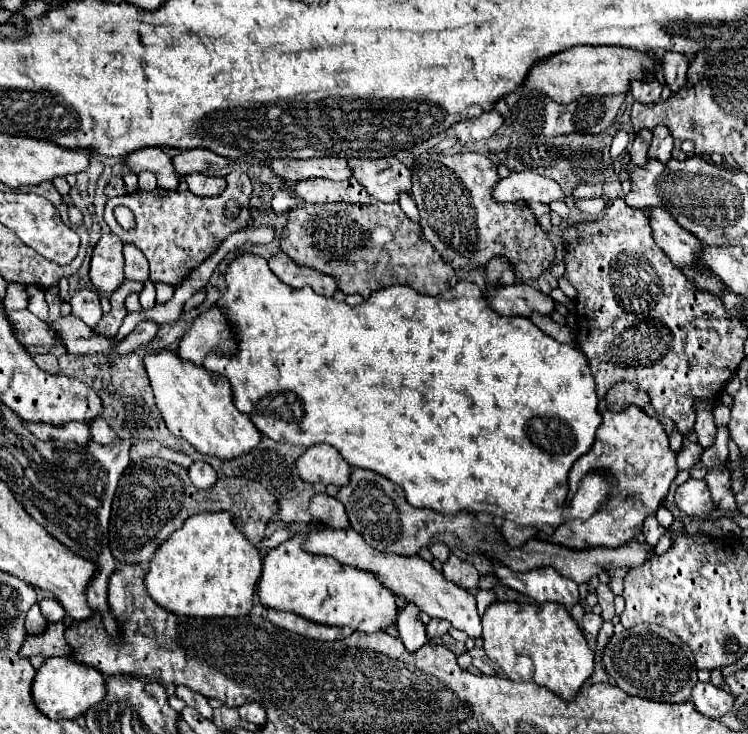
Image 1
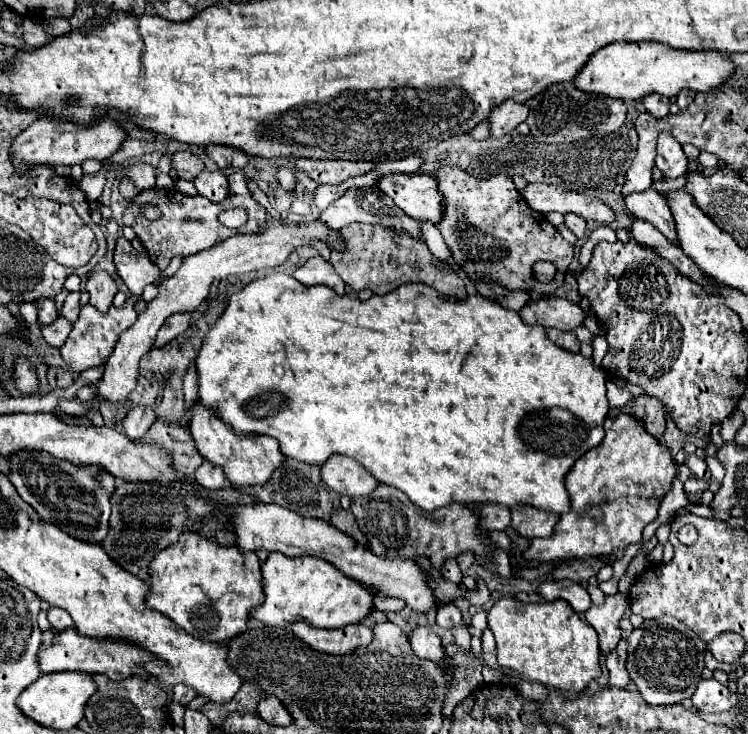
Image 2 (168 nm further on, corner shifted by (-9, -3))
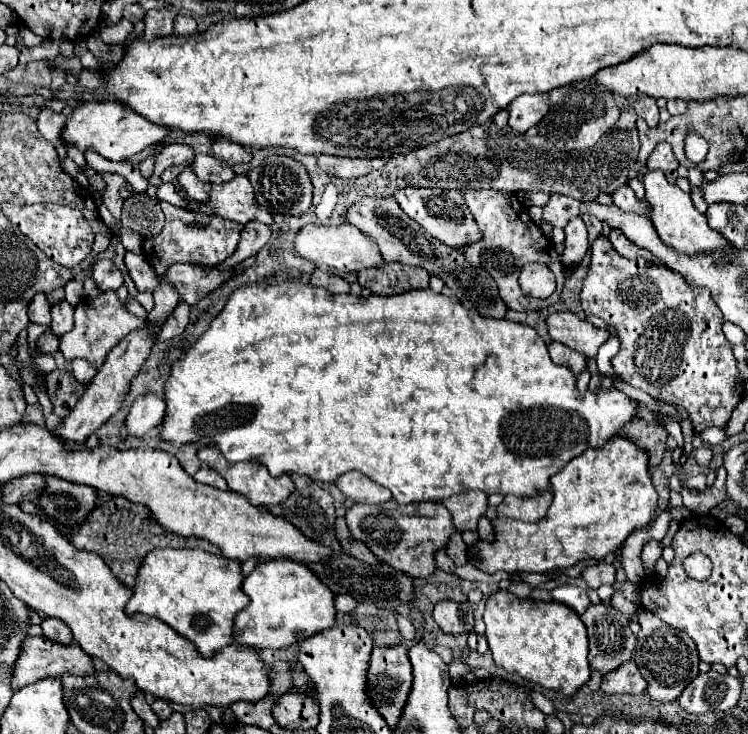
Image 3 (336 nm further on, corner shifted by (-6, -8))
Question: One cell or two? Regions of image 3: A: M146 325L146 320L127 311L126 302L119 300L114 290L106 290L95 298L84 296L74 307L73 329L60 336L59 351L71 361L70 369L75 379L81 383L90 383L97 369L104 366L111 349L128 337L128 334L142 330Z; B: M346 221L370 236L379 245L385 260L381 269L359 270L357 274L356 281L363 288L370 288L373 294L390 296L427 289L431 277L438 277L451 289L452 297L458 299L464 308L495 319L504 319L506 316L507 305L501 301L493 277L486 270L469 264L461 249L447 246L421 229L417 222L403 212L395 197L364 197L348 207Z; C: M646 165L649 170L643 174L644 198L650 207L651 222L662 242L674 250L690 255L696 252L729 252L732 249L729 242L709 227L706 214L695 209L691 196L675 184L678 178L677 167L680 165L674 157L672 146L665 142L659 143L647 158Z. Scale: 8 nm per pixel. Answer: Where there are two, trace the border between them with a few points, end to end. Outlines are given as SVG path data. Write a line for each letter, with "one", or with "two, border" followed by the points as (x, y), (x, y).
A: two, border (71, 362), (76, 357), (83, 357), (96, 369)
B: two, border (385, 263), (398, 261), (406, 265), (417, 265), (431, 276)
C: two, border (649, 169), (658, 169), (669, 182), (674, 183)

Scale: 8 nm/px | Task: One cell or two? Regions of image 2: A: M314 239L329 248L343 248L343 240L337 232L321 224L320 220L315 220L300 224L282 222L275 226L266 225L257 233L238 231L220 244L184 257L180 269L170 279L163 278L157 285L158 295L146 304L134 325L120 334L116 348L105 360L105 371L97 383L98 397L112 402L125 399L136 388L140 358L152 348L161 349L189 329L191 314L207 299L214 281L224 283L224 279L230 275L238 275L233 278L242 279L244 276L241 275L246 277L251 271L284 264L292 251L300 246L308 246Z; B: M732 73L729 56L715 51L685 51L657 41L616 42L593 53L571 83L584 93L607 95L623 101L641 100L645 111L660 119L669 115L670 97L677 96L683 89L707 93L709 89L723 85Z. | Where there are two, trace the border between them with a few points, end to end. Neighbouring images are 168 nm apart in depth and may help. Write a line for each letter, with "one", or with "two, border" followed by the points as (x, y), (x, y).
A: two, border (190, 314), (182, 312), (170, 315), (157, 330), (151, 345), (153, 347)
B: two, border (669, 98), (655, 92), (649, 92), (640, 99)

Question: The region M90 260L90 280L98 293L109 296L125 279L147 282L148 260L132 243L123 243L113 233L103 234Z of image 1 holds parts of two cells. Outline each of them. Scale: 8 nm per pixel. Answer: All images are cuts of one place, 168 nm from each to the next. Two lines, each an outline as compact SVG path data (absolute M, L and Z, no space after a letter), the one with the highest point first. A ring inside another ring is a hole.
M113 233L103 234L90 260L90 280L98 293L109 296L125 282L123 241Z
M124 243L124 273L128 280L147 282L150 279L148 260L132 243Z

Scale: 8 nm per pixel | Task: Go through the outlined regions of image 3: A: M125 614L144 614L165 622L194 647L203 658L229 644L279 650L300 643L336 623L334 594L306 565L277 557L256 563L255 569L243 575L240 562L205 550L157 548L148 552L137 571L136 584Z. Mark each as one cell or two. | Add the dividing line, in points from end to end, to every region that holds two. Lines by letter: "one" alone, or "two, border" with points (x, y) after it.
A: two, border (246, 575), (240, 584), (240, 589), (249, 601), (233, 618), (231, 634), (233, 643)

